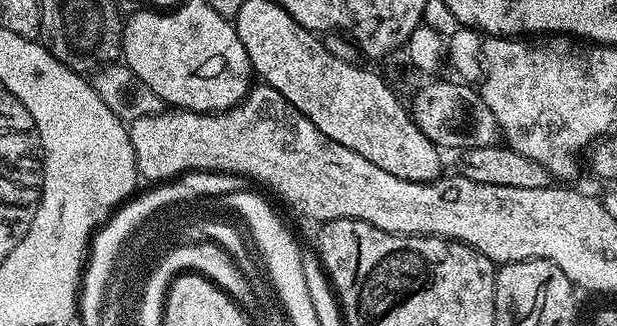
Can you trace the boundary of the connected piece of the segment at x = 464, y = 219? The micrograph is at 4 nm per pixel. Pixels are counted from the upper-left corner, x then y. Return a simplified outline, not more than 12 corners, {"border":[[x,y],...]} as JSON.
{"border":[[262,82],[226,112],[129,121],[143,181],[231,172],[310,220],[468,244],[495,265],[504,192],[429,184],[320,134]]}

